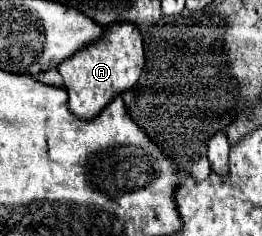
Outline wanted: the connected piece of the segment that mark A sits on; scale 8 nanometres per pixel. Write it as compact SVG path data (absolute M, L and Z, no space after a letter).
M129 21L107 25L103 27L101 39L93 45L81 49L81 53L75 53L69 57L69 61L63 61L57 69L63 75L65 89L69 93L69 109L77 117L91 119L101 113L101 109L119 93L131 89L145 65L145 51L143 51L143 37L141 31L135 29L135 25L129 25Z

